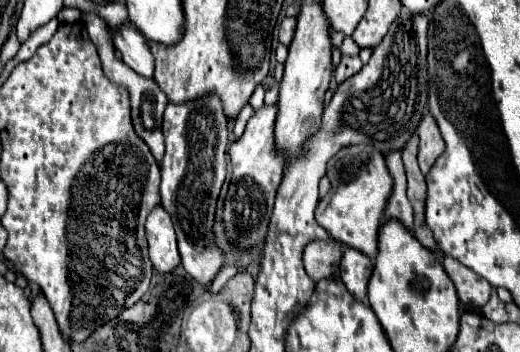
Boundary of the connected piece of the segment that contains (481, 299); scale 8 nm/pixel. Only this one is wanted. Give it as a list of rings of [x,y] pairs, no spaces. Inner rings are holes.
[[[445,256],[443,266],[457,288],[459,300],[467,308],[483,308],[487,304],[487,300],[491,296],[491,286],[485,278],[477,276],[463,264],[457,264],[457,260],[453,260],[453,256]]]

